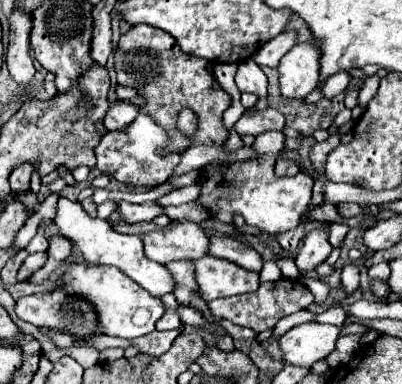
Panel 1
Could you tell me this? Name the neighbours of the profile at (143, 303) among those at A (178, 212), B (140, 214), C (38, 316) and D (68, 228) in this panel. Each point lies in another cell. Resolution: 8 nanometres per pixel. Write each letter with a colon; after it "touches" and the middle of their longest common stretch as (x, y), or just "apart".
A: apart
B: apart
C: touches (85, 301)
D: touches (127, 277)

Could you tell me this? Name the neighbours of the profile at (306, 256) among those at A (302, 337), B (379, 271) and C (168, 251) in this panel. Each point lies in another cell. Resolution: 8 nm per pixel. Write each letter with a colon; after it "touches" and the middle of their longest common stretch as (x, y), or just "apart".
A: apart
B: apart
C: apart

